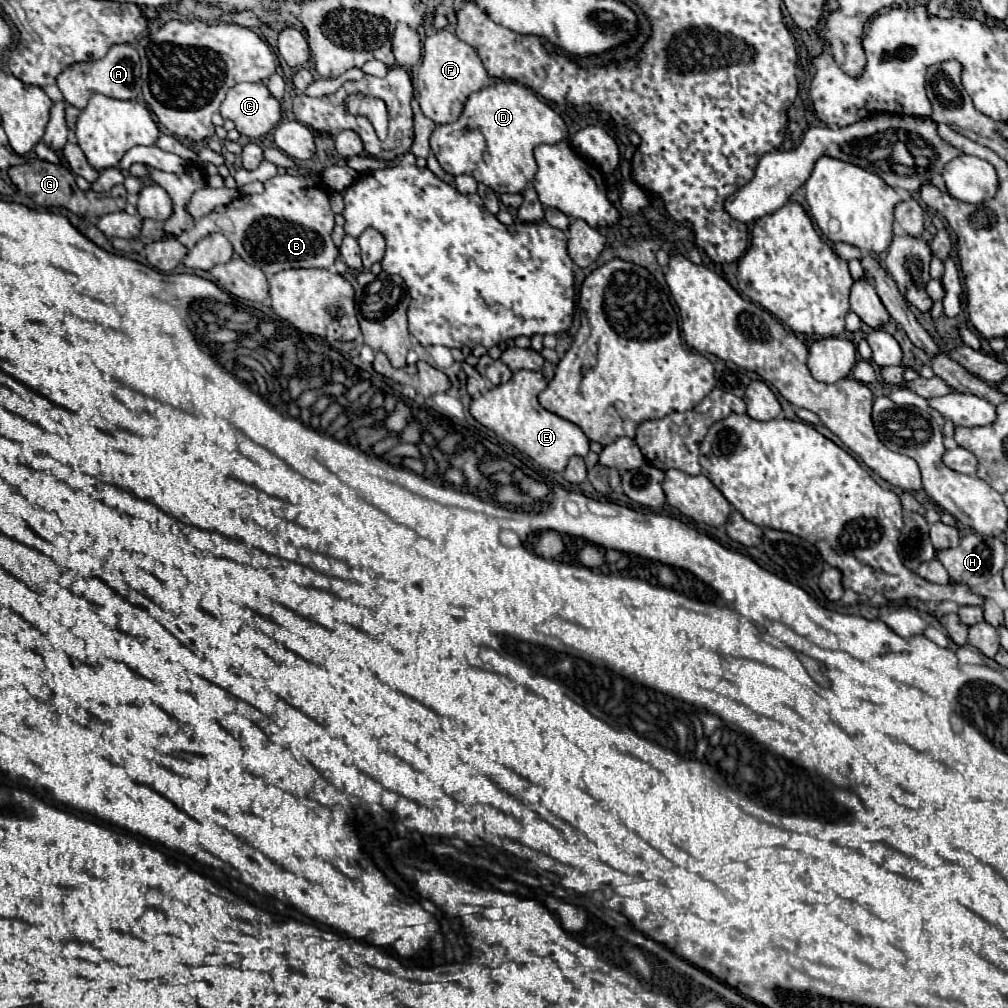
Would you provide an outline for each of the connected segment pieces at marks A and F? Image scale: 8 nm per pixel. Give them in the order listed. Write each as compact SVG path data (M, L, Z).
M113 44L105 58L95 60L95 62L79 62L79 64L65 68L57 78L57 86L63 92L63 98L71 106L83 110L89 96L97 92L111 96L111 98L119 98L119 100L135 100L137 94L141 92L139 80L141 80L141 64L139 64L139 54L135 46L133 44Z
M439 30L425 40L417 90L419 90L421 112L429 120L433 120L435 124L455 122L461 116L467 96L487 86L489 86L489 74L483 68L483 62L479 60L475 48L471 48L467 42L459 40L453 32L447 30Z

